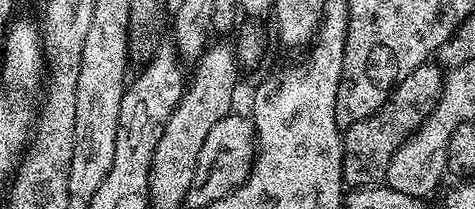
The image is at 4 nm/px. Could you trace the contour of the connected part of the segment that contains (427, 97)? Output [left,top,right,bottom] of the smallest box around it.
[341,61,443,188]

